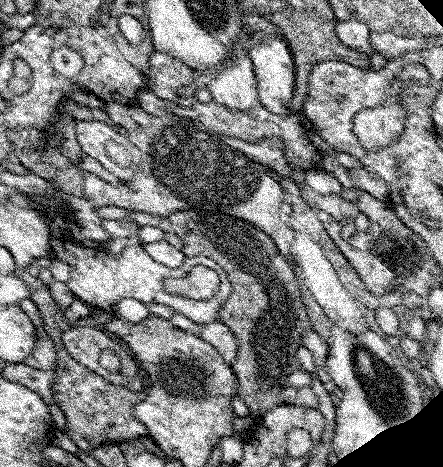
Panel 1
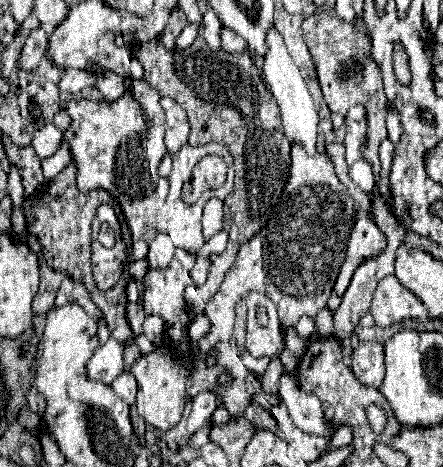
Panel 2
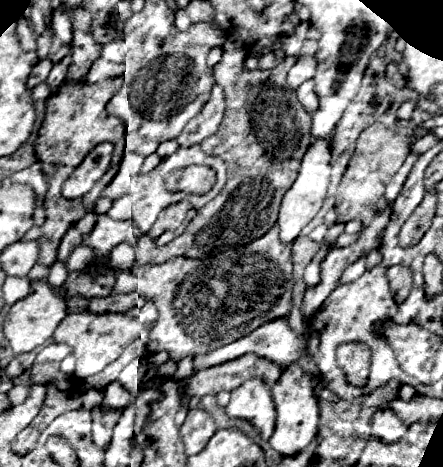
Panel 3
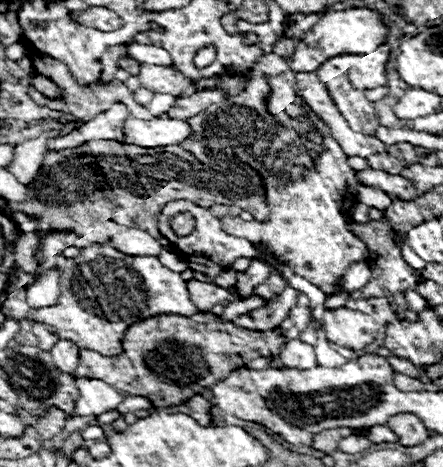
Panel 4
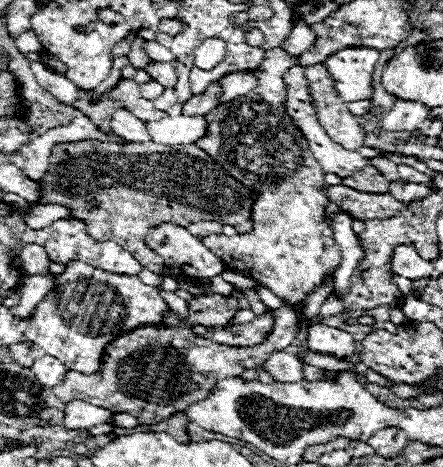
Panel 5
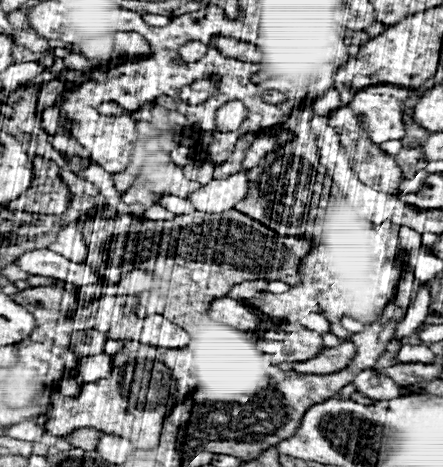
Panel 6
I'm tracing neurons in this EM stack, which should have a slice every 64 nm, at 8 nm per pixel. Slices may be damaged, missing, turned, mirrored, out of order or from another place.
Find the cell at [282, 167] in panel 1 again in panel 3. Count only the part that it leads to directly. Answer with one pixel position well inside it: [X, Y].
[275, 342]

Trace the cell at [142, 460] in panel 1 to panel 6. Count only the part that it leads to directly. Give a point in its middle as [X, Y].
[115, 449]

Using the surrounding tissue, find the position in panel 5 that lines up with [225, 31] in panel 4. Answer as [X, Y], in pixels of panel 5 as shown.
[231, 27]

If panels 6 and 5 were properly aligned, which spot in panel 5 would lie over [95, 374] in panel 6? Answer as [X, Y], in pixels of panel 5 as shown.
[41, 292]

